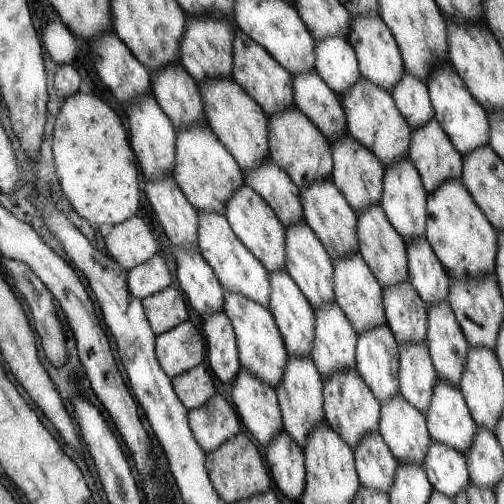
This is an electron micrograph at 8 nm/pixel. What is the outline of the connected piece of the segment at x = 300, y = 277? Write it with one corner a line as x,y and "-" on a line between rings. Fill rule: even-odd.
304,221
296,225
286,225
287,229
287,272
302,289
314,309
335,302
335,265
327,247
312,228

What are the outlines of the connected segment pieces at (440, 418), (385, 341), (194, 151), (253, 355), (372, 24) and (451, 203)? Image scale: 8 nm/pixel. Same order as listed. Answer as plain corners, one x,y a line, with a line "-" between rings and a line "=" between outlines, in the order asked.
439,378
425,416
434,441
467,454
475,442
479,426
471,415
466,397
456,384
=
388,324
358,336
355,368
380,403
395,397
400,390
399,345
=
207,122
192,124
184,130
179,130
175,146
176,167
173,176
179,188
186,194
187,200
198,211
218,212
224,215
224,212
227,212
227,201
246,184
239,162
=
224,289
223,296
226,298
223,314
230,318
231,324
235,328
242,368
249,373
254,373
256,377
274,388
283,379
287,360
290,358
286,351
286,341
283,339
283,333
279,331
274,314
270,308
258,304
242,293
=
379,14
352,16
351,31
347,40
355,47
355,53
359,61
359,71
364,78
388,90
391,94
393,88
400,82
406,72
406,65
398,41
=
462,180
446,181
428,196
430,218
425,236
448,276
469,281
495,274
495,258
499,252
498,232

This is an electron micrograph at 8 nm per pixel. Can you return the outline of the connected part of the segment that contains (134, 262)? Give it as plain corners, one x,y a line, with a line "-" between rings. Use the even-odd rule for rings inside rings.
136,216
114,225
105,241
106,254
127,271
146,263
158,252
150,226
142,224

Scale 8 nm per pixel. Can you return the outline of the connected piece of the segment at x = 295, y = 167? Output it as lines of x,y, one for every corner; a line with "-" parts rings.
297,106
289,107
279,115
268,115
270,125
270,160
276,163
301,189
316,181
330,179
334,171
331,142

